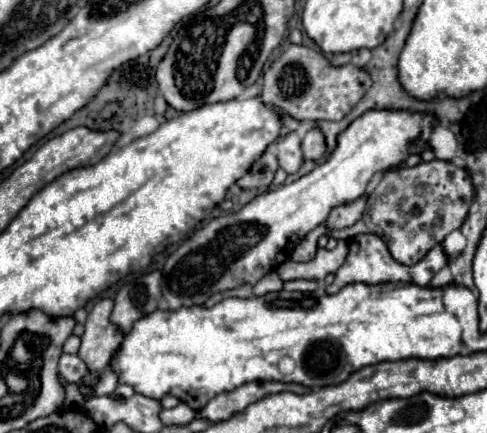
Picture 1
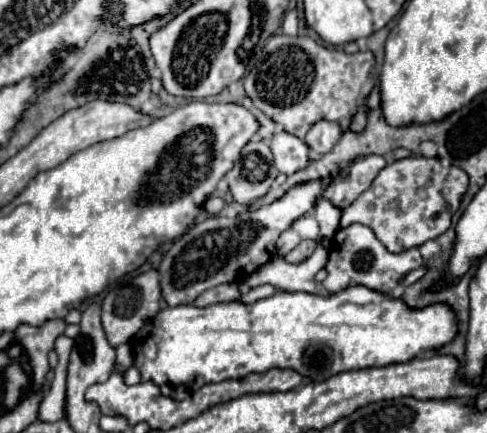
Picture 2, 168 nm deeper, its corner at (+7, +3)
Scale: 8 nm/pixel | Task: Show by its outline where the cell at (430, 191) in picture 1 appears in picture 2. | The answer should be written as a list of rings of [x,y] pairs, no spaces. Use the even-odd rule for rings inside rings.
[[[403,158],[387,164],[373,184],[343,210],[341,228],[355,222],[369,226],[389,252],[417,248],[427,240],[437,238],[451,226],[451,216],[459,208],[469,176],[457,166],[441,166],[437,158]]]

